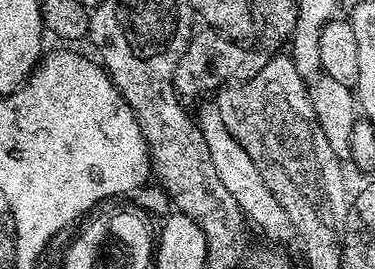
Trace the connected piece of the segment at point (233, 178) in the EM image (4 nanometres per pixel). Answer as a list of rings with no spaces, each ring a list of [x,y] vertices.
[[[214,103],[204,106],[199,115],[196,115],[196,122],[200,126],[203,138],[206,139],[207,147],[210,149],[218,179],[225,184],[226,191],[234,196],[234,201],[238,203],[245,218],[255,228],[257,225],[266,236],[272,239],[280,239],[287,232],[289,233],[290,226],[285,209],[274,198],[270,189],[266,187],[262,175],[258,172],[258,167],[255,166],[250,155],[246,153],[245,148],[230,135],[229,129],[225,127],[225,121],[219,106]]]

